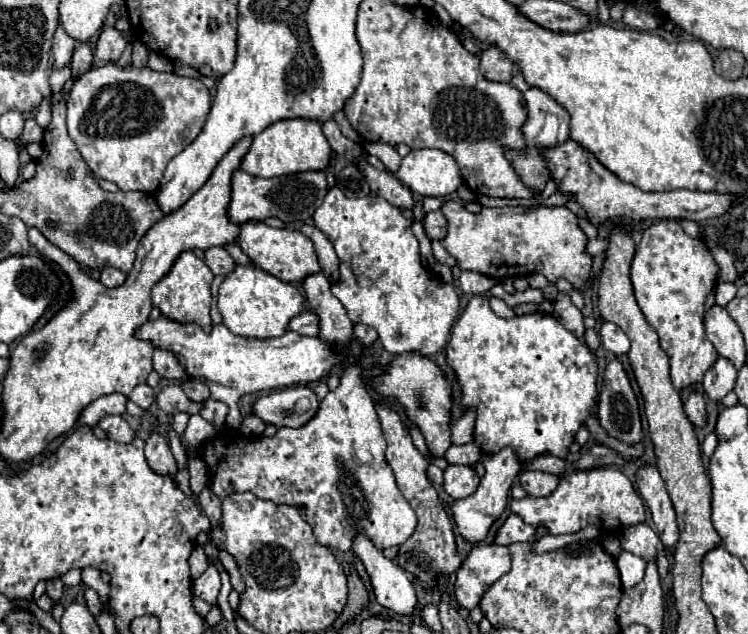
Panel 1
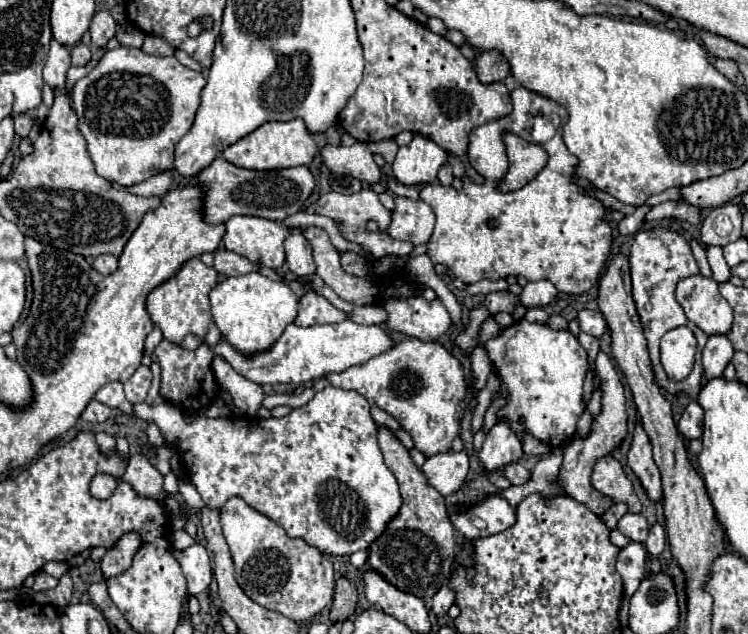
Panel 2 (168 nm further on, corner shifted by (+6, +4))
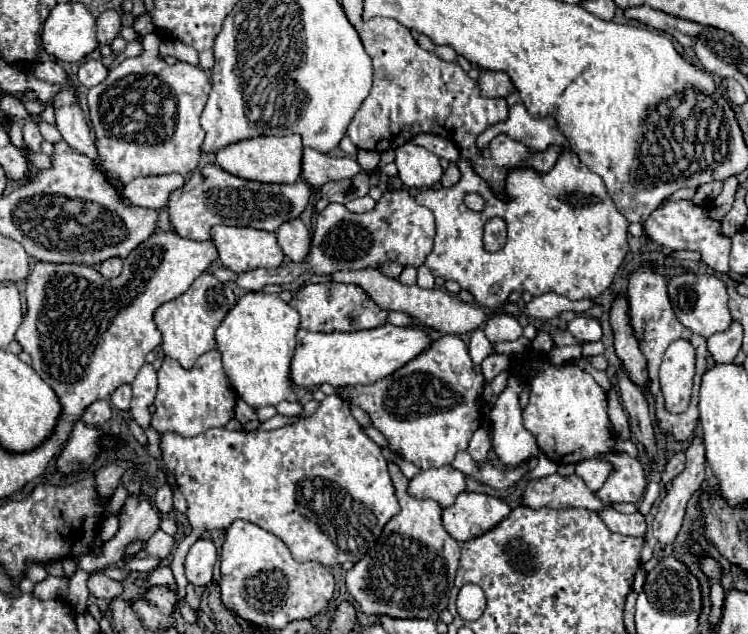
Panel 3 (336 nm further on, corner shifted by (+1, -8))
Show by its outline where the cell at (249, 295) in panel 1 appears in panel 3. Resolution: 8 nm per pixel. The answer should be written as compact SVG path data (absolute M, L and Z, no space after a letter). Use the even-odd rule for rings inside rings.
M244 294L216 328L216 344L222 354L222 368L236 394L252 408L276 406L282 400L296 402L290 382L290 364L296 350L300 316L278 294Z

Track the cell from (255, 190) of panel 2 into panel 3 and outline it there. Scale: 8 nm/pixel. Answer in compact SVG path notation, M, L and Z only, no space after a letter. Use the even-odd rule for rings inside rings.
M216 164L198 168L192 178L170 194L168 216L172 230L190 240L210 240L210 228L216 224L226 226L250 226L258 230L276 232L286 220L294 220L302 214L310 198L310 186L300 178L294 184L260 184L228 174Z

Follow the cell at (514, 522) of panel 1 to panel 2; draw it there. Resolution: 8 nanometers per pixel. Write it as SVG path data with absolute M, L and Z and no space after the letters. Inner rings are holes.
M495 494L489 496L485 502L469 508L467 512L453 510L451 522L463 538L479 540L511 528L517 520L515 520L515 508L509 506L505 498Z

